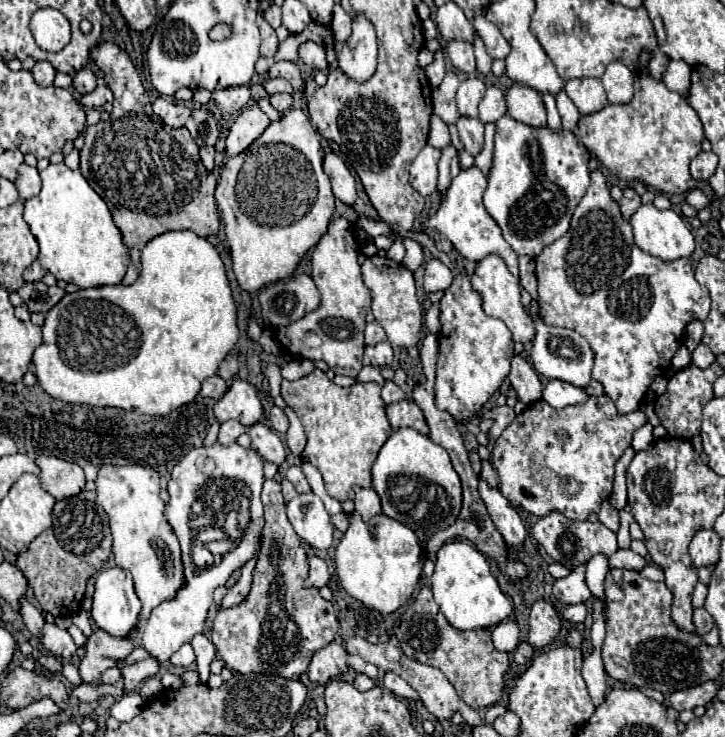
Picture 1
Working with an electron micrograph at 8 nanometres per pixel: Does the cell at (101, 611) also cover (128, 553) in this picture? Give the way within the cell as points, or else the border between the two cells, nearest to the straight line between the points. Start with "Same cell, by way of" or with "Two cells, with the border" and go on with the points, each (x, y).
Two cells, with the border (115, 565), (118, 568), (129, 570), (133, 576), (136, 594), (142, 603), (142, 622)

